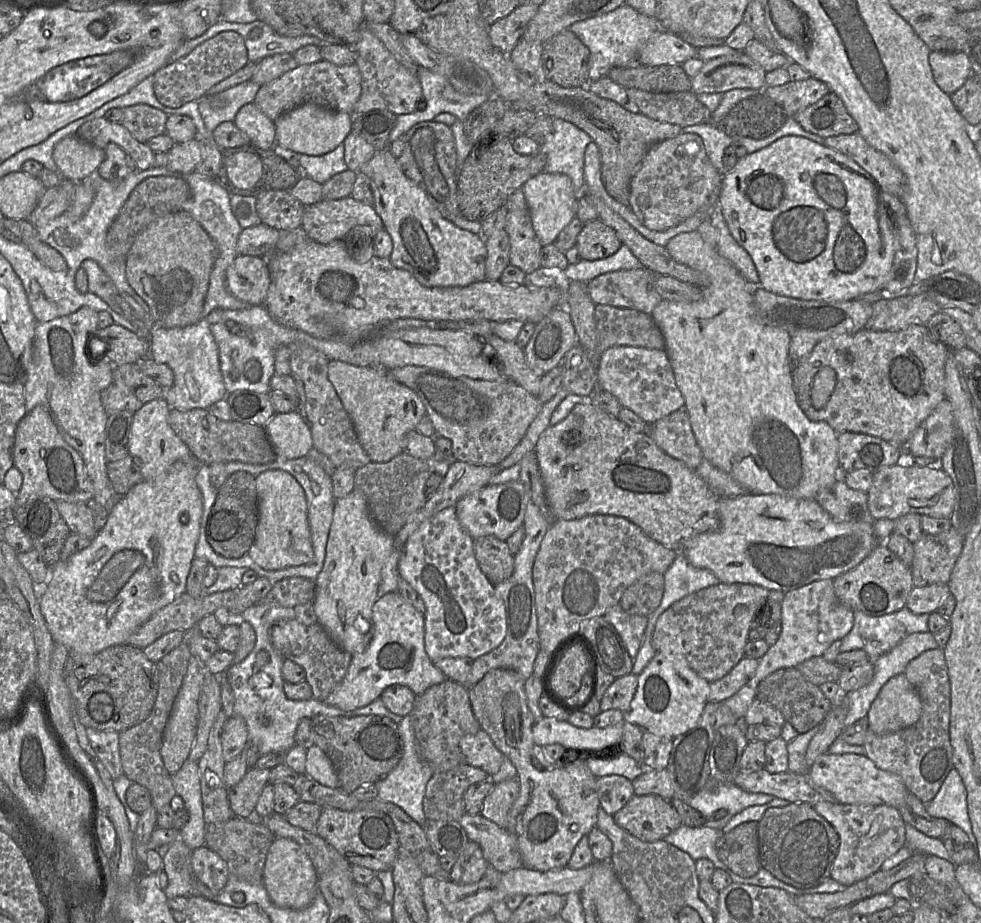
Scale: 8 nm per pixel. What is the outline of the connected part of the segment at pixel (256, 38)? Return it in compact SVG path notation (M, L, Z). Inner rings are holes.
M259 19L251 23L219 20L201 36L184 40L180 47L170 56L170 61L186 56L204 41L224 31L236 32L243 38L248 53L248 61L253 63L258 63L262 59L275 54L294 54L305 45L320 47L325 45L319 38L314 36L289 37L280 35L271 26Z

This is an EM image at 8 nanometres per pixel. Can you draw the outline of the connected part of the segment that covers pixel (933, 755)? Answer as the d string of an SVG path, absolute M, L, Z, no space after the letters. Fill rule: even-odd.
M942 648L929 649L910 661L903 672L918 692L922 713L919 720L905 729L879 735L867 730L865 756L878 768L901 778L908 791L925 805L933 800L948 773L954 769L950 743L950 680Z

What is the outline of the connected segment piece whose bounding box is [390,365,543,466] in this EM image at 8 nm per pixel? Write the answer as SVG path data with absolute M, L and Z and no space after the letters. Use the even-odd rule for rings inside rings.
M408 365L390 370L392 377L417 393L426 408L426 416L431 420L436 435L448 438L452 443L453 458L475 464L496 466L506 459L526 434L538 416L543 403L515 382L475 380L463 376L453 376L446 372Z

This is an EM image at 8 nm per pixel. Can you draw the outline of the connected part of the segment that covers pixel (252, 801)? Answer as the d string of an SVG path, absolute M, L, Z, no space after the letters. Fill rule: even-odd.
M253 767L239 783L228 790L228 800L234 816L248 818L254 815L261 792L269 782L269 775L270 770Z

